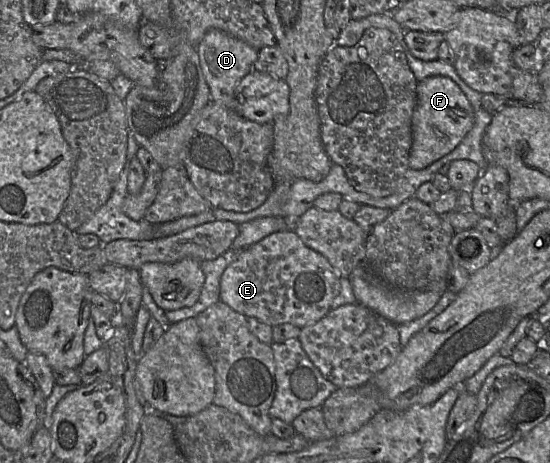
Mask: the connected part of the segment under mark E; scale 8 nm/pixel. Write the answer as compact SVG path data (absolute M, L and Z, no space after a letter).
M289 228L266 236L256 244L239 251L235 257L230 260L220 279L220 300L246 317L254 317L272 327L279 324L290 323L302 328L317 322L332 309L332 302L339 294L341 288L340 277L341 276L338 274L338 272L331 266L329 261L322 254L306 246L296 232Z

